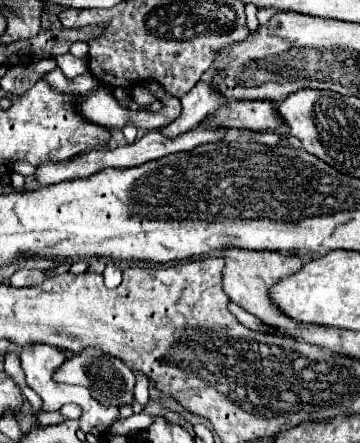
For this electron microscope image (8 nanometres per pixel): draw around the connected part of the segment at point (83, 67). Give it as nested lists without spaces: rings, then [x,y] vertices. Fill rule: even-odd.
[[[62,54],[55,57],[61,72],[67,76],[67,78],[75,78],[79,74],[85,74],[87,72],[87,62],[81,60],[81,58],[75,58],[71,54]]]

